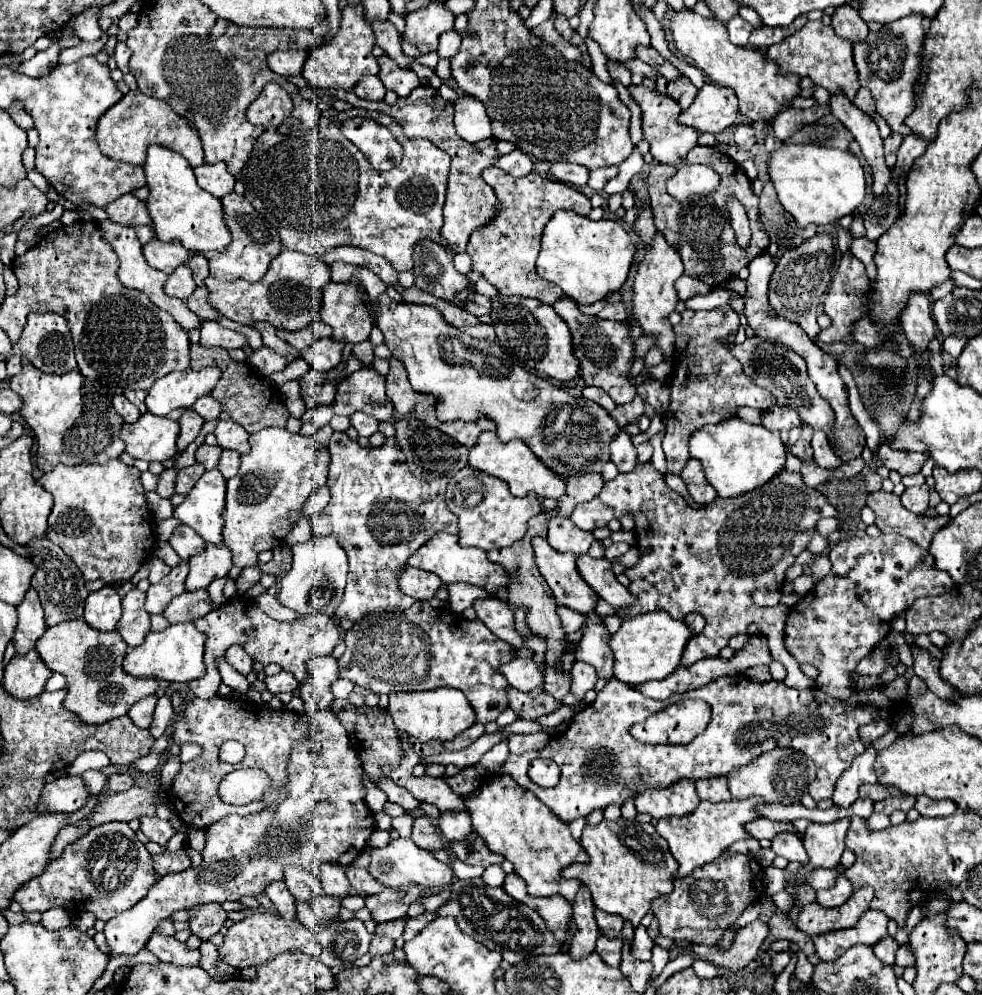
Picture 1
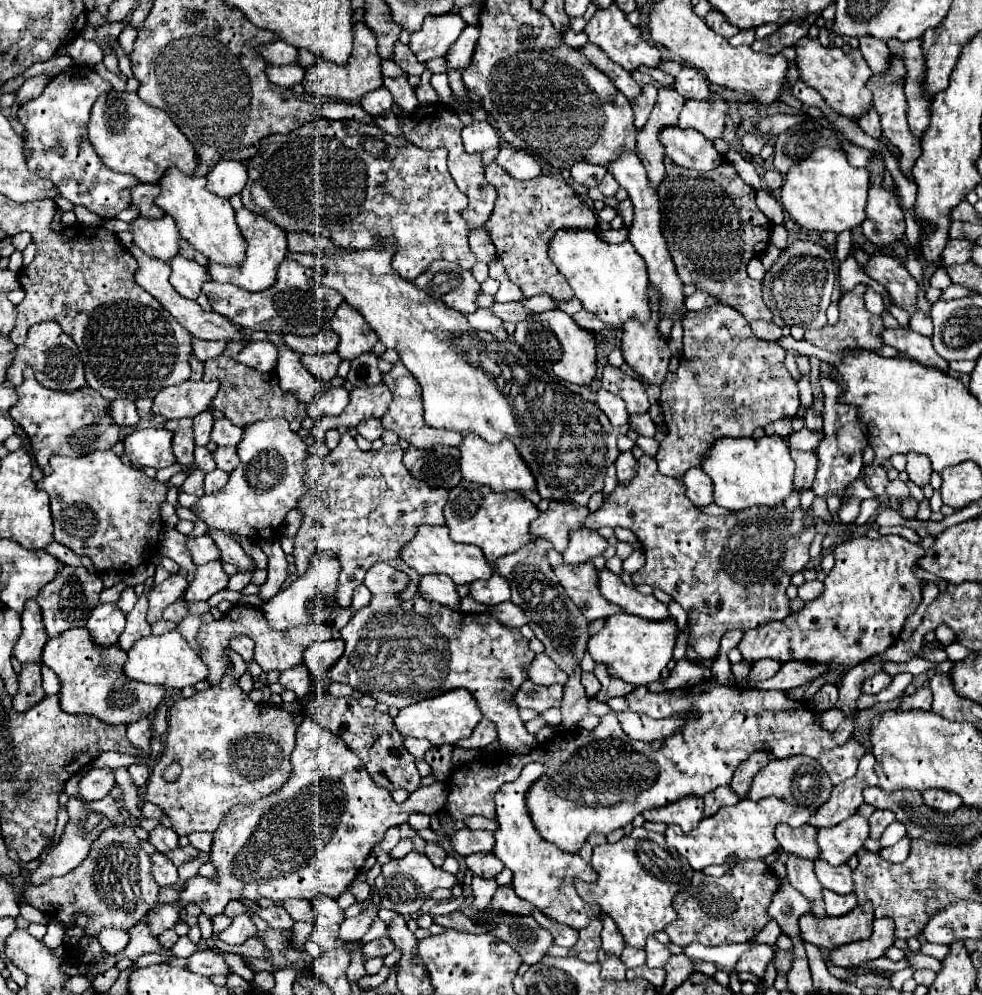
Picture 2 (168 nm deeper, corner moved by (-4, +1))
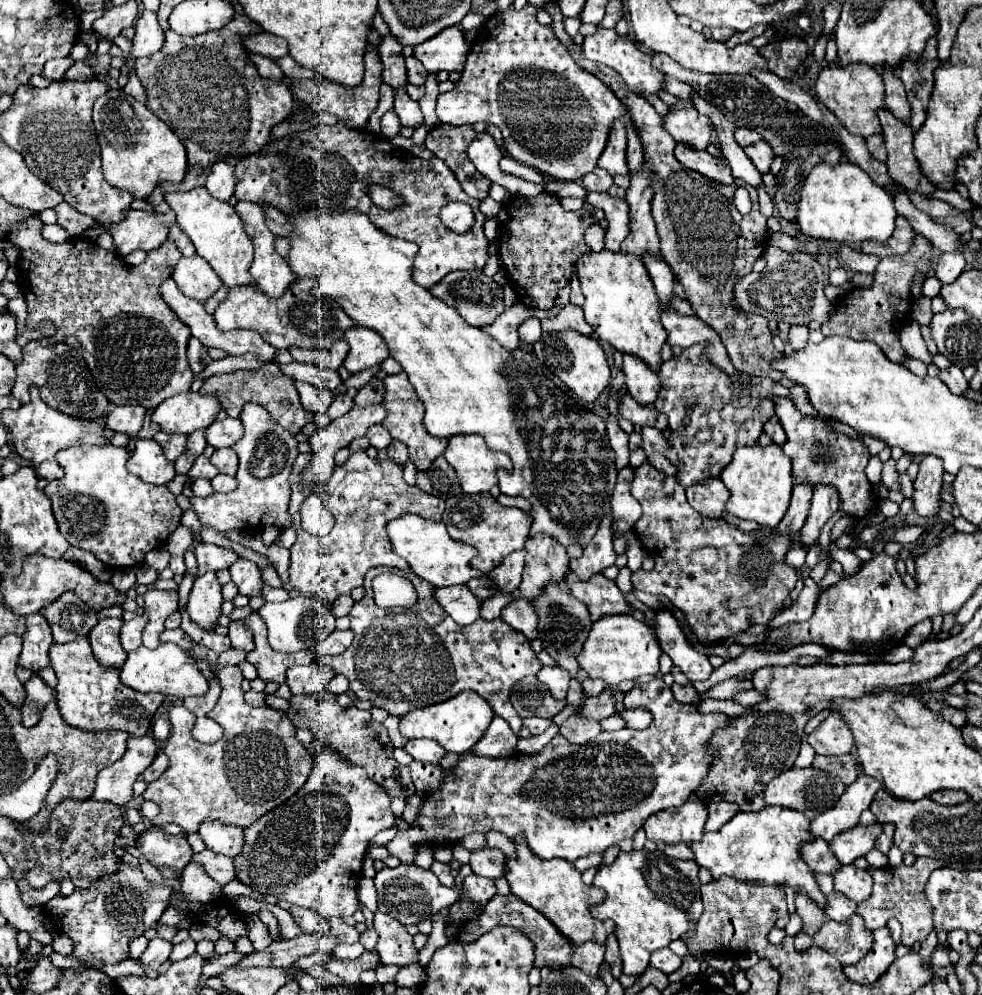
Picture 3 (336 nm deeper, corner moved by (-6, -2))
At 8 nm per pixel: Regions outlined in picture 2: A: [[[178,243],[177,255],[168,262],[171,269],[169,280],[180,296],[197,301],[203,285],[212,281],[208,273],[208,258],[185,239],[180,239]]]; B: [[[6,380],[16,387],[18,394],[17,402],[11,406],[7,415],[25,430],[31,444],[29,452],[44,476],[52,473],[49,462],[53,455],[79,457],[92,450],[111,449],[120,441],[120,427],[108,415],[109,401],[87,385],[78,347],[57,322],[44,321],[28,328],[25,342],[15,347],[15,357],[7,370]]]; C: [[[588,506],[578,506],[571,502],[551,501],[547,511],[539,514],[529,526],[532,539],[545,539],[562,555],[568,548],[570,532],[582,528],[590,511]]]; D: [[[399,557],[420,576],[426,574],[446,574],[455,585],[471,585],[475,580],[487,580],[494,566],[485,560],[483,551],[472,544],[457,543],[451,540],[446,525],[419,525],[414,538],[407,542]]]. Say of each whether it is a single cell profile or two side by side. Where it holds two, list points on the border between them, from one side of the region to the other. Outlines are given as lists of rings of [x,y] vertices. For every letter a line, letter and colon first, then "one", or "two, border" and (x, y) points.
A: two, border (178, 253), (193, 259), (207, 265)
B: two, border (86, 385), (71, 391), (51, 389), (43, 386), (28, 366), (18, 387)
C: one
D: one

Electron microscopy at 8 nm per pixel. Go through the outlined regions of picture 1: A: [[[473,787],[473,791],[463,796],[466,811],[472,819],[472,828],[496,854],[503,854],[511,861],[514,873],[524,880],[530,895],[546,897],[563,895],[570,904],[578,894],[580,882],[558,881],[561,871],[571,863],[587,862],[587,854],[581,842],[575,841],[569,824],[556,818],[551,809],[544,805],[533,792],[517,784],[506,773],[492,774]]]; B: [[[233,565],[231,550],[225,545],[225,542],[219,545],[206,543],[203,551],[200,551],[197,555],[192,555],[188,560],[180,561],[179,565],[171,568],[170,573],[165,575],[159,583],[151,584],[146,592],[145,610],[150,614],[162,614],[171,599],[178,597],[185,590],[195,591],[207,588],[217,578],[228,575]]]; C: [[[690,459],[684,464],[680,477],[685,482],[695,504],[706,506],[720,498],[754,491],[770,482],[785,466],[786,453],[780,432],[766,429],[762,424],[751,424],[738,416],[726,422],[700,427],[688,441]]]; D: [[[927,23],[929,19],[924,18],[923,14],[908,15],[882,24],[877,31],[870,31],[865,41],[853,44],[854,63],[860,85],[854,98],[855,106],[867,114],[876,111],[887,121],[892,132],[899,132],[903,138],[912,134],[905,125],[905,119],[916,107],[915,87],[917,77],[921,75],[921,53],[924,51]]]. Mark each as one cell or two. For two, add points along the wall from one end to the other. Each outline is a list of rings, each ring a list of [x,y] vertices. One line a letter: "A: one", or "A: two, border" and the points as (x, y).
A: one
B: two, border (188, 560), (188, 571), (184, 580), (184, 587), (186, 589)
C: two, border (690, 458), (693, 457), (700, 463), (706, 480), (718, 495)
D: two, border (860, 88), (863, 87), (868, 90), (876, 110)

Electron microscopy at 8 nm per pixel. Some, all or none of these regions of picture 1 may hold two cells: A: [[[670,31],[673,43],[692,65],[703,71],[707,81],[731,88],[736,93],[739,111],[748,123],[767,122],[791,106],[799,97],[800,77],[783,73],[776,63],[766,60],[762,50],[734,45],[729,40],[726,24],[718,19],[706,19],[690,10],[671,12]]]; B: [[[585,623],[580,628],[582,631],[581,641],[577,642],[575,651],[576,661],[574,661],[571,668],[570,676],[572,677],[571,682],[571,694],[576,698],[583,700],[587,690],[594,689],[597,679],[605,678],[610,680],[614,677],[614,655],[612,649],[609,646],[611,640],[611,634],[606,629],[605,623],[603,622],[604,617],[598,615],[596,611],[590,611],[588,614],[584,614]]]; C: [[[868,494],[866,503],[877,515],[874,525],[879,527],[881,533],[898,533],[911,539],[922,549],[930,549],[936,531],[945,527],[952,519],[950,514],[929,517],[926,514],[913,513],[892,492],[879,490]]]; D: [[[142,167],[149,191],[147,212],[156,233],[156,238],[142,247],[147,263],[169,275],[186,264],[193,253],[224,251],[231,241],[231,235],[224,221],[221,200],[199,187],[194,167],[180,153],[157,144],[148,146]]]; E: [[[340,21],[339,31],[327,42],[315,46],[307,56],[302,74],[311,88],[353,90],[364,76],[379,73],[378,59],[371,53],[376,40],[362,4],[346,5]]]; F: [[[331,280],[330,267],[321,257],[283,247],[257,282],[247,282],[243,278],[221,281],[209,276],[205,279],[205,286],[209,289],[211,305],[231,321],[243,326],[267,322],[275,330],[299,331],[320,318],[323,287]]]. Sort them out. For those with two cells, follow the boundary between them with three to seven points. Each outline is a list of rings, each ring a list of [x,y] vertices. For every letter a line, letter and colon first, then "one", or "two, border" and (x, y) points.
A: one
B: two, border (576, 660), (579, 659), (587, 662), (600, 677)
C: one
D: two, border (155, 238), (163, 241), (177, 240), (192, 253)
E: one
F: one

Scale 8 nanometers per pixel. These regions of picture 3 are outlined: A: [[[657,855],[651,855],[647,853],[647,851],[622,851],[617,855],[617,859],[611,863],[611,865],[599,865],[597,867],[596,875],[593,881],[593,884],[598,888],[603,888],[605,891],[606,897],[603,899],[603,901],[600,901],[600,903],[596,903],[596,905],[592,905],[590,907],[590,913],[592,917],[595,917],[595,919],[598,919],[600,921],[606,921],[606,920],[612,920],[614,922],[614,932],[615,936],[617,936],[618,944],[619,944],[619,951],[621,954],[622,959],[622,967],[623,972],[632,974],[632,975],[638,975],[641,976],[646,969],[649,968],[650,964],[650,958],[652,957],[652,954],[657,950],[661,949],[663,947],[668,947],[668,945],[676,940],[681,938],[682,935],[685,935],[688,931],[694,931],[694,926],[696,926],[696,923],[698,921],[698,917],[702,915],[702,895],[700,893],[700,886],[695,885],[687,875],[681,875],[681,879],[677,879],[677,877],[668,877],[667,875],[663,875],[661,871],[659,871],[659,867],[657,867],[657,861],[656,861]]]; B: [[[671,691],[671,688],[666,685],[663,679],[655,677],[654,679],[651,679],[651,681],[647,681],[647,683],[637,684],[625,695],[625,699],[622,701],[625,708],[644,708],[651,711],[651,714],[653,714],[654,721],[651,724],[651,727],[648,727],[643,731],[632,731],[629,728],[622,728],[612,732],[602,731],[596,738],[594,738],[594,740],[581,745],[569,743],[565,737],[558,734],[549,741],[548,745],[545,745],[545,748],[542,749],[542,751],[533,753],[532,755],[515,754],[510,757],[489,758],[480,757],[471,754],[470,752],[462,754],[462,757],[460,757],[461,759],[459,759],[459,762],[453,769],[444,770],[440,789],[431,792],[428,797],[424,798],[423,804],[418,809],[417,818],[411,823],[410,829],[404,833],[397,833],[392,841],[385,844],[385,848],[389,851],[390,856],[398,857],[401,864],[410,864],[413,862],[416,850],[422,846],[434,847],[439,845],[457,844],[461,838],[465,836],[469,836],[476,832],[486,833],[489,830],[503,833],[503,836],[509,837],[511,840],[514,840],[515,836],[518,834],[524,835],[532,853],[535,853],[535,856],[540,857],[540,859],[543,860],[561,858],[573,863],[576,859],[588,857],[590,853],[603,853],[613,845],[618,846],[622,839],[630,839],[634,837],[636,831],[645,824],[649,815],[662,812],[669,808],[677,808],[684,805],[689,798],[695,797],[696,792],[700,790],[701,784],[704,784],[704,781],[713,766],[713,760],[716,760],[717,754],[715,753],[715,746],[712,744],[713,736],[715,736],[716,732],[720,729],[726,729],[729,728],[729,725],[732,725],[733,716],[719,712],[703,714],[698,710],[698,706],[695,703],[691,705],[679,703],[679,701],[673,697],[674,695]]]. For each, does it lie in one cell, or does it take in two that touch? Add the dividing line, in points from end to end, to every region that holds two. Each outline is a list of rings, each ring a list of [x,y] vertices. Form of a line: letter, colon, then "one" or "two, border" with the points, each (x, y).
A: one
B: one

